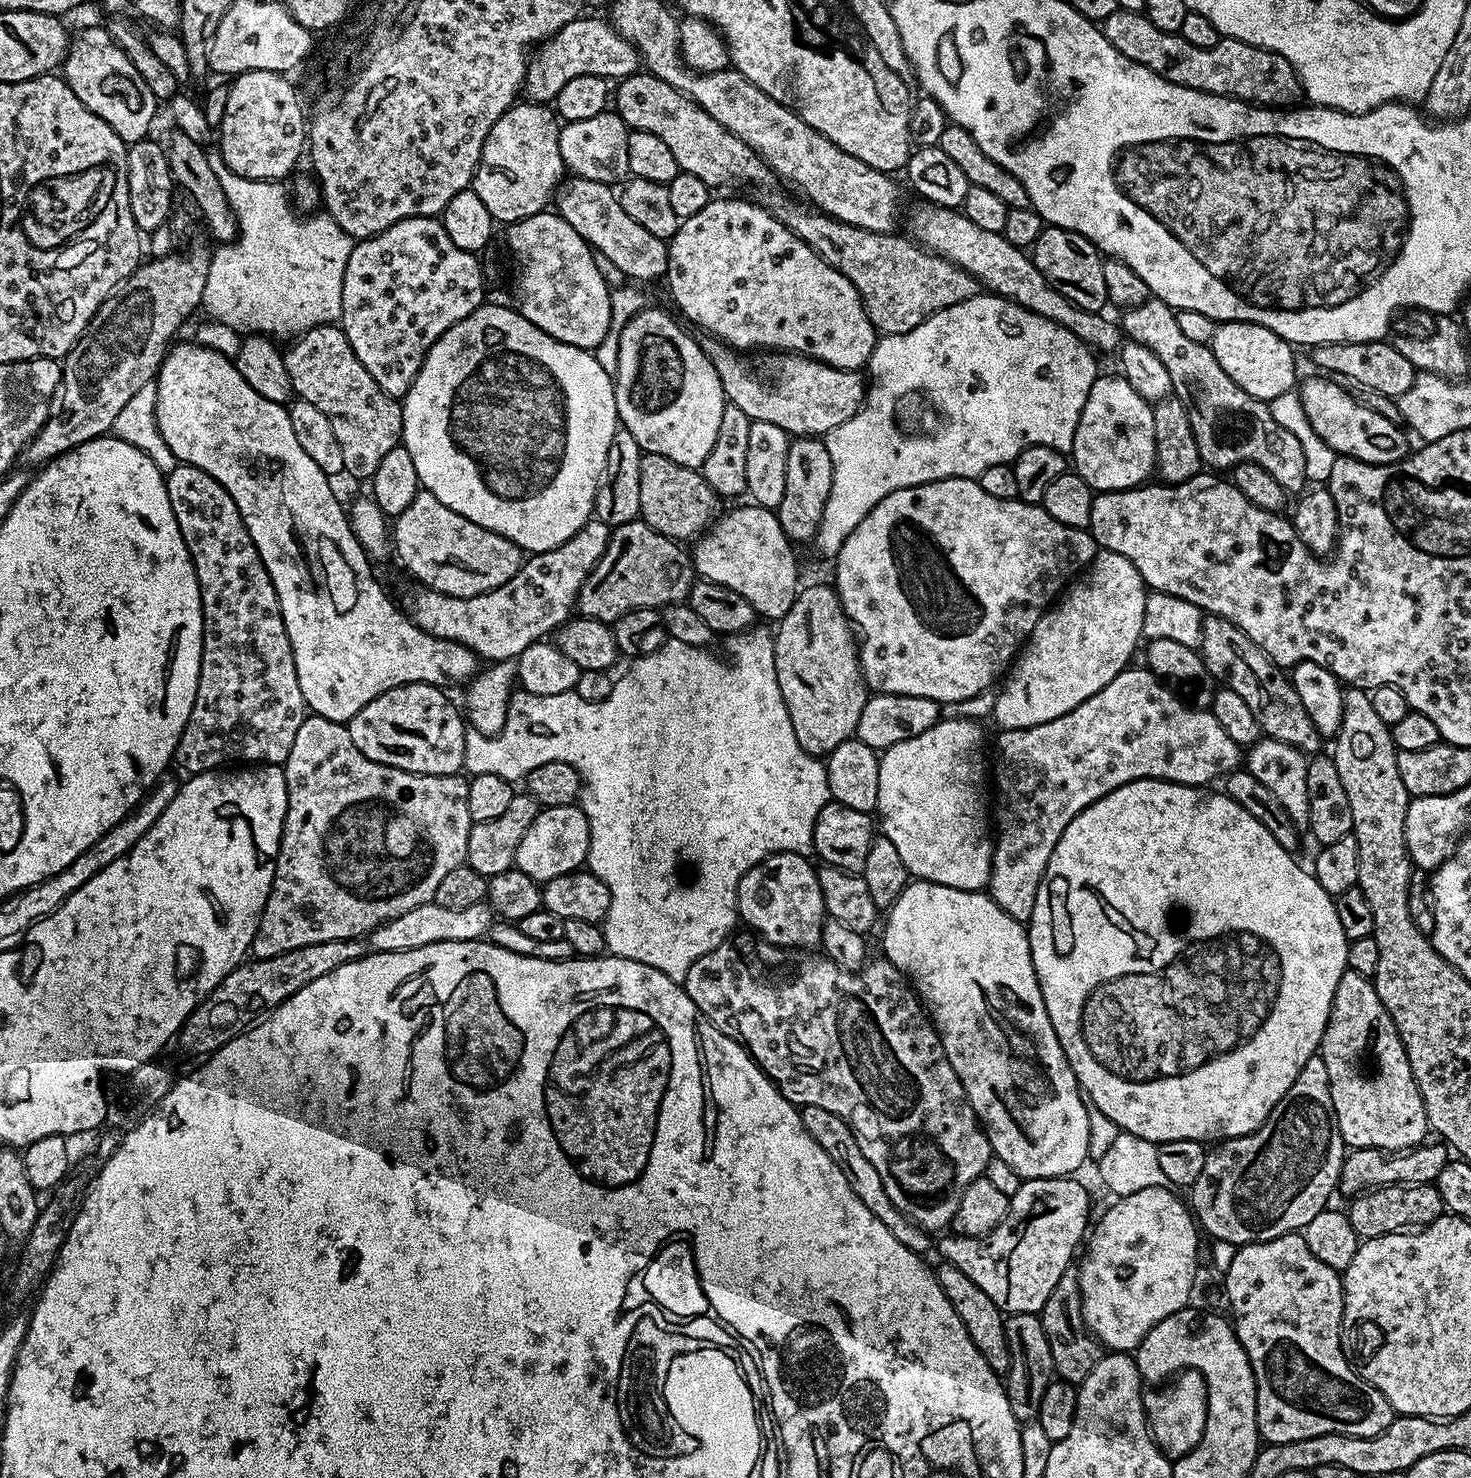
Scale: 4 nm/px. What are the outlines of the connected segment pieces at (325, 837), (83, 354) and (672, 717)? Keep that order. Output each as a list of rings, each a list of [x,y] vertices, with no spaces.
[[[315,714],[305,715],[302,726],[298,726],[298,734],[294,734],[294,746],[290,746],[290,754],[282,767],[288,791],[288,813],[284,819],[280,852],[276,856],[274,882],[270,886],[266,906],[260,915],[258,930],[252,939],[250,952],[255,959],[274,958],[278,954],[298,950],[298,946],[314,946],[314,942],[330,942],[334,938],[355,940],[367,937],[368,933],[373,932],[378,925],[398,918],[398,914],[406,914],[406,910],[414,910],[414,906],[429,903],[435,897],[442,878],[446,878],[450,870],[467,861],[466,842],[473,823],[470,818],[470,806],[466,806],[468,780],[463,775],[431,776],[374,762],[366,758],[366,754],[362,754],[358,746],[354,746],[354,738],[350,738],[347,723],[327,720]]]
[[[200,244],[181,256],[145,259],[106,302],[102,302],[88,324],[88,331],[63,357],[54,411],[36,437],[25,444],[18,457],[21,465],[43,466],[82,442],[113,431],[115,419],[126,402],[146,383],[155,381],[160,363],[173,343],[172,335],[195,308],[203,305],[209,259],[209,249]]]
[[[753,626],[746,632],[737,632],[727,637],[728,652],[732,655],[729,664],[719,660],[708,648],[690,646],[686,642],[669,638],[654,654],[635,657],[629,663],[632,665],[625,670],[624,676],[615,677],[610,698],[602,702],[586,702],[586,698],[578,698],[574,690],[545,696],[520,690],[509,702],[508,717],[500,733],[496,736],[483,736],[480,732],[468,730],[464,734],[463,771],[472,776],[505,775],[504,764],[535,766],[546,762],[566,762],[574,766],[582,785],[578,807],[586,814],[590,826],[586,868],[598,878],[602,878],[602,882],[606,882],[606,890],[610,890],[610,910],[602,921],[605,949],[613,956],[654,966],[654,970],[666,974],[666,978],[677,982],[684,981],[690,966],[694,966],[694,962],[698,962],[702,954],[710,954],[710,950],[714,950],[723,940],[733,935],[737,927],[735,924],[738,924],[736,910],[738,882],[742,882],[742,878],[755,864],[760,864],[767,856],[779,852],[793,852],[807,857],[813,855],[812,843],[816,819],[820,811],[830,802],[828,769],[825,761],[811,756],[806,750],[802,750],[802,746],[798,746],[798,738],[794,738],[794,726],[790,726],[790,714],[786,710],[786,702],[782,702],[782,690],[778,686],[778,674],[774,670],[773,629],[760,627]]]

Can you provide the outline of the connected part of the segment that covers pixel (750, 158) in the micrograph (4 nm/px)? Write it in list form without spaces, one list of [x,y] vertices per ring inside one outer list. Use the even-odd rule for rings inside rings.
[[[637,70],[625,76],[614,88],[614,110],[624,119],[629,129],[658,134],[666,147],[674,153],[681,172],[689,172],[702,178],[713,190],[727,184],[764,184],[773,179],[768,163],[757,156],[742,138],[730,134],[726,126],[714,122],[706,110],[698,107],[683,92],[662,82],[647,70]]]

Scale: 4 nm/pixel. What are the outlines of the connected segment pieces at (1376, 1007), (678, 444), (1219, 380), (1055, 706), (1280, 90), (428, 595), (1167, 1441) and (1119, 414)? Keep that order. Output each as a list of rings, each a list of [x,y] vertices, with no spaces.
[[[1349,971],[1342,974],[1338,990],[1334,990],[1334,1002],[1320,1039],[1318,1054],[1326,1062],[1326,1074],[1330,1074],[1330,1098],[1334,1098],[1338,1130],[1349,1149],[1381,1148],[1385,1154],[1391,1154],[1425,1143],[1427,1136],[1424,1135],[1429,1135],[1430,1129],[1422,1094],[1414,1082],[1402,1038],[1369,977]]]
[[[645,306],[634,318],[626,321],[621,327],[624,329],[619,329],[620,345],[614,373],[616,415],[623,428],[634,434],[644,452],[662,454],[662,458],[670,458],[670,462],[678,462],[678,466],[700,470],[706,462],[706,454],[714,450],[714,438],[718,438],[726,401],[718,370],[714,370],[701,341],[696,341],[687,332],[687,327],[680,328],[681,321],[673,316],[660,308]]]
[[[1149,298],[1137,308],[1127,309],[1123,313],[1122,328],[1129,341],[1154,350],[1154,354],[1158,354],[1158,358],[1166,365],[1175,399],[1180,400],[1190,414],[1190,430],[1194,430],[1201,461],[1212,470],[1224,470],[1220,468],[1231,470],[1236,464],[1256,463],[1267,470],[1288,494],[1303,493],[1306,488],[1307,474],[1301,442],[1294,434],[1279,425],[1271,407],[1265,401],[1246,394],[1246,390],[1242,390],[1242,386],[1238,386],[1234,378],[1230,378],[1230,374],[1226,374],[1226,370],[1218,366],[1218,358],[1214,358],[1209,345],[1190,342],[1190,338],[1186,338],[1185,332],[1178,326],[1176,314],[1177,309],[1171,308],[1166,302]]]
[[[1097,551],[1087,571],[1063,593],[1055,607],[1041,616],[1003,677],[996,705],[992,708],[1000,723],[999,727],[1029,728],[1042,722],[1050,722],[1054,718],[1062,718],[1062,714],[1074,710],[1082,702],[1086,702],[1086,698],[1098,694],[1102,686],[1109,684],[1118,673],[1129,667],[1131,660],[1128,659],[1135,654],[1136,643],[1141,643],[1142,640],[1142,618],[1147,597],[1142,574],[1138,574],[1130,558],[1122,558],[1122,554],[1113,552]]]
[[[1117,8],[1114,14],[1110,14],[1110,18],[1103,20],[1102,31],[1110,42],[1110,46],[1114,46],[1114,50],[1126,54],[1130,62],[1138,62],[1146,66],[1146,70],[1154,70],[1154,74],[1166,78],[1166,82],[1174,82],[1178,86],[1186,86],[1190,90],[1198,90],[1206,94],[1228,96],[1232,100],[1244,100],[1247,104],[1255,104],[1261,108],[1284,110],[1295,105],[1296,99],[1301,99],[1300,79],[1294,66],[1290,66],[1290,62],[1286,62],[1286,58],[1282,58],[1282,54],[1277,52],[1271,52],[1241,40],[1227,38],[1221,38],[1218,43],[1209,48],[1194,46],[1175,32],[1158,30],[1158,26],[1154,26],[1154,22],[1150,22],[1150,18],[1143,12],[1131,12],[1125,8]]]
[[[595,518],[587,520],[582,530],[562,542],[562,546],[529,555],[510,582],[470,598],[447,596],[432,588],[416,586],[408,596],[407,615],[425,634],[446,638],[449,644],[458,642],[476,653],[481,661],[518,658],[522,650],[543,641],[547,632],[555,633],[573,619],[578,594],[602,558],[611,536],[609,524]]]
[[[1192,1369],[1179,1373],[1174,1381],[1161,1388],[1152,1388],[1144,1393],[1144,1413],[1148,1426],[1164,1456],[1180,1459],[1196,1448],[1205,1430],[1208,1417],[1208,1393],[1204,1376]]]
[[[1097,375],[1094,386],[1090,386],[1090,398],[1086,398],[1086,406],[1082,406],[1082,418],[1078,418],[1078,430],[1074,430],[1070,453],[1074,470],[1096,492],[1121,492],[1141,487],[1151,477],[1148,475],[1153,475],[1156,466],[1153,405],[1144,400],[1142,394],[1138,394],[1138,390],[1124,380],[1123,375],[1115,375]]]

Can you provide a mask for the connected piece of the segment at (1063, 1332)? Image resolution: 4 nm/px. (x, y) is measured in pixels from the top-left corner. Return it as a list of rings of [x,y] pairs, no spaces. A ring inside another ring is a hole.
[[[1069,1270],[1058,1278],[1058,1286],[1050,1290],[1050,1298],[1046,1298],[1043,1308],[1038,1313],[1042,1322],[1042,1330],[1046,1330],[1046,1338],[1050,1342],[1050,1358],[1053,1373],[1059,1379],[1069,1380],[1079,1386],[1086,1374],[1094,1370],[1102,1355],[1102,1345],[1087,1328],[1084,1327],[1082,1314],[1082,1298],[1080,1297],[1080,1277]]]

